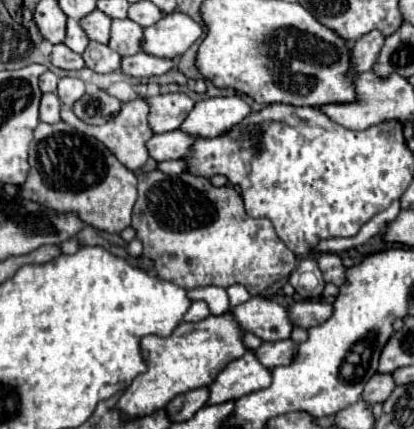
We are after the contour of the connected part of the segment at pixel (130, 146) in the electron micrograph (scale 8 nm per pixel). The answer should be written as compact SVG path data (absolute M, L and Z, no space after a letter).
M138 97L134 101L128 101L122 105L120 113L116 113L114 117L110 117L104 125L100 127L94 127L94 125L86 125L82 123L74 113L72 109L62 109L62 121L66 121L68 125L76 127L78 131L84 131L84 135L92 135L96 139L100 139L114 155L120 163L124 163L124 167L128 167L130 171L136 171L136 169L142 169L148 161L148 149L146 149L146 141L154 135L154 131L150 129L148 125L148 111L150 111L150 105L146 99Z

